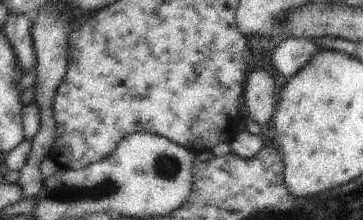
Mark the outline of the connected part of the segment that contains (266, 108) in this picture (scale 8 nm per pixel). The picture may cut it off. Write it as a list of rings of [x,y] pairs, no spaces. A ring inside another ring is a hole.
[[[252,66],[245,79],[243,103],[248,108],[250,119],[258,123],[268,123],[268,119],[276,113],[277,101],[276,85],[270,73],[264,69]]]

